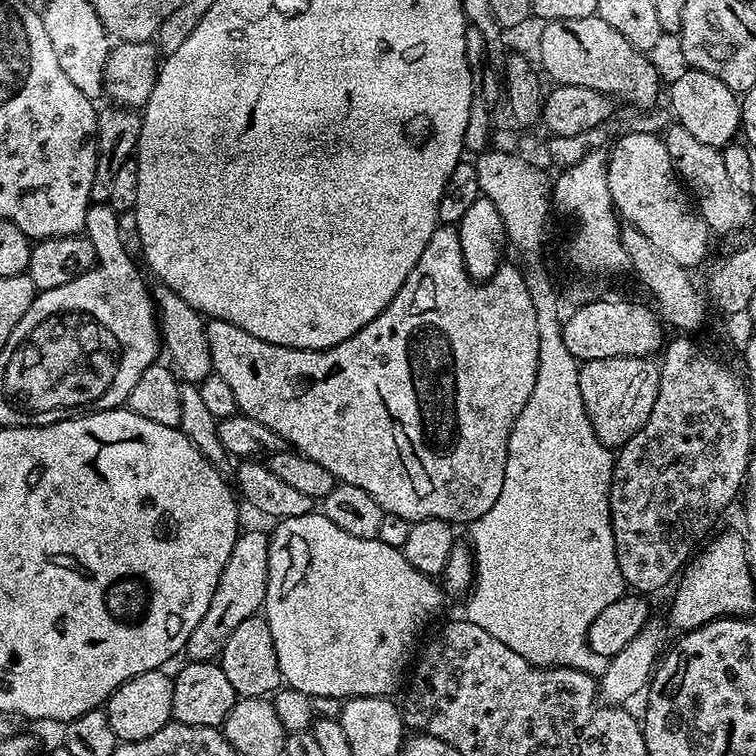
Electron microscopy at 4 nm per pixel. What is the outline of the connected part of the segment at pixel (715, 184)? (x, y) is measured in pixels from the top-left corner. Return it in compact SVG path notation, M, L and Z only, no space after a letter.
M673 123L662 139L666 150L676 167L676 174L686 185L691 199L694 201L701 218L713 233L728 236L731 232L740 232L752 220L752 196L738 190L726 175L726 166L722 162L722 151L714 146L706 146L706 142L698 142L690 130Z

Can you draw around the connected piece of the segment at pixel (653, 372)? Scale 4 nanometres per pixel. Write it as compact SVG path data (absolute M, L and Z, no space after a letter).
M619 356L618 358L598 358L586 360L580 364L578 386L582 386L582 402L586 406L586 414L594 426L594 434L607 448L618 450L650 418L650 410L654 410L654 398L658 398L658 382L660 381L660 366L655 359L646 356Z

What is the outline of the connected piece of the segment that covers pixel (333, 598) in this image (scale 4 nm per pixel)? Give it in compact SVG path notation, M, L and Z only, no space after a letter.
M310 511L305 516L299 516L298 518L286 518L279 521L275 525L276 529L271 529L268 538L268 581L266 582L266 598L264 599L264 606L262 609L262 615L264 621L270 626L270 634L274 637L274 654L278 654L278 666L280 667L281 681L287 687L298 690L302 694L313 698L319 698L319 696L329 696L330 699L336 700L335 702L343 702L348 699L349 696L388 696L391 693L391 688L395 686L396 679L404 672L404 663L408 660L408 651L412 648L412 643L416 640L416 635L424 628L424 623L432 616L432 611L440 604L440 596L442 597L442 588L439 583L433 577L422 574L418 570L414 570L414 566L410 566L410 562L406 562L403 551L394 546L386 546L386 542L381 540L367 540L366 538L354 538L354 534L346 534L346 530L338 530L338 526L334 526L334 522L330 522L330 518L326 518L322 514L317 514L315 511Z

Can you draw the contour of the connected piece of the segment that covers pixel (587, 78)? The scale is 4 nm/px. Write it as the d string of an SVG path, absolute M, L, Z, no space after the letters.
M600 16L548 22L540 36L539 67L543 75L557 85L584 86L604 96L629 100L640 108L648 108L660 96L660 72L614 26L606 26Z

